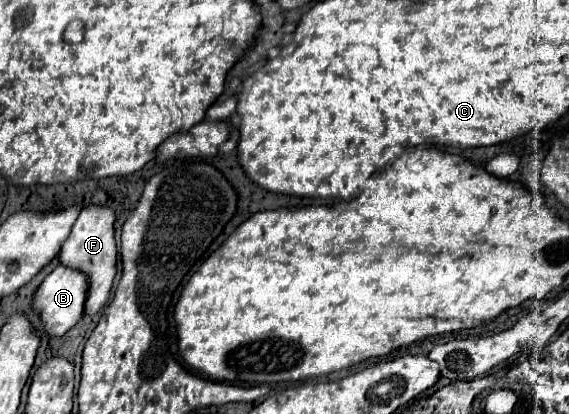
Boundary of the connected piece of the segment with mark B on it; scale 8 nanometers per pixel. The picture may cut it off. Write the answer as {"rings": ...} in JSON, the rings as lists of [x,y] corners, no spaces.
{"rings":[[[62,264],[56,266],[40,284],[36,296],[34,296],[34,308],[40,314],[40,320],[44,324],[44,330],[52,336],[62,336],[70,328],[76,326],[76,322],[84,314],[84,292],[88,292],[88,280],[80,276],[80,272],[72,272],[72,268],[64,268]]]}

